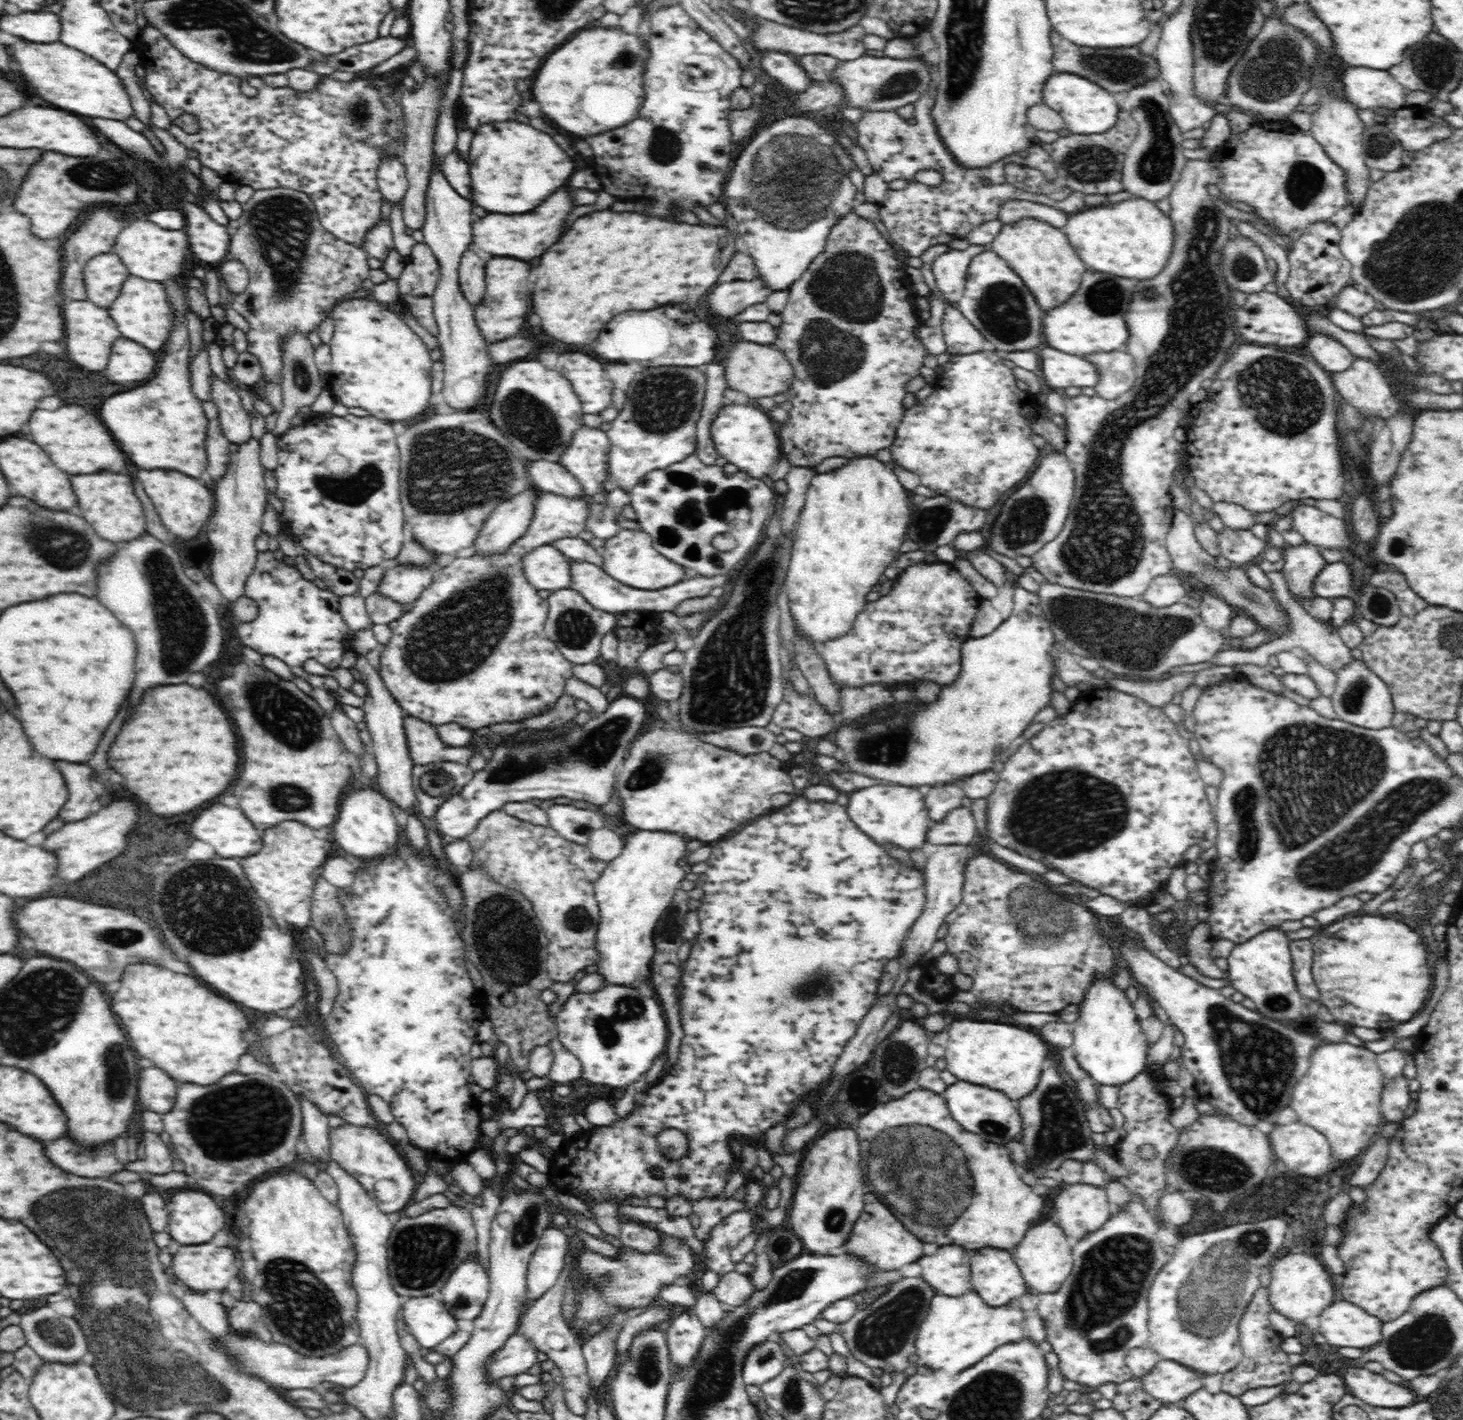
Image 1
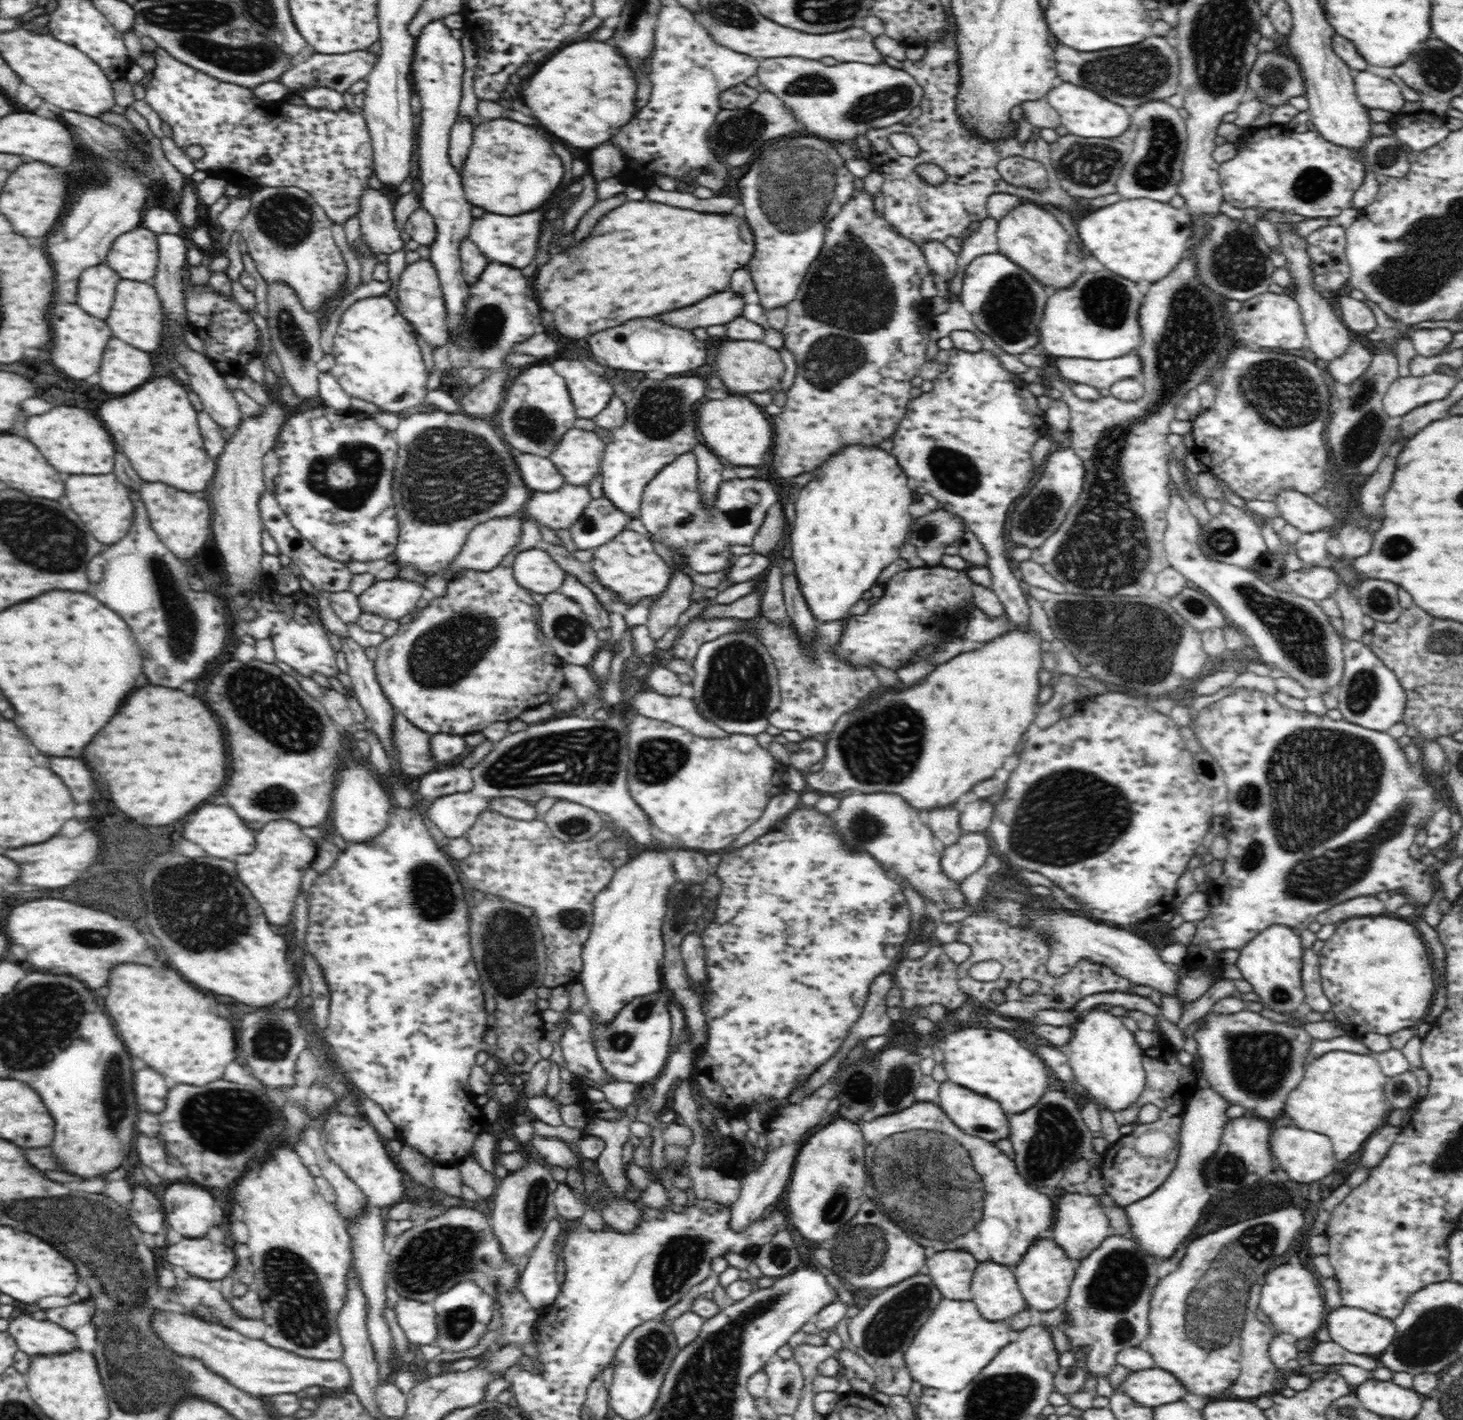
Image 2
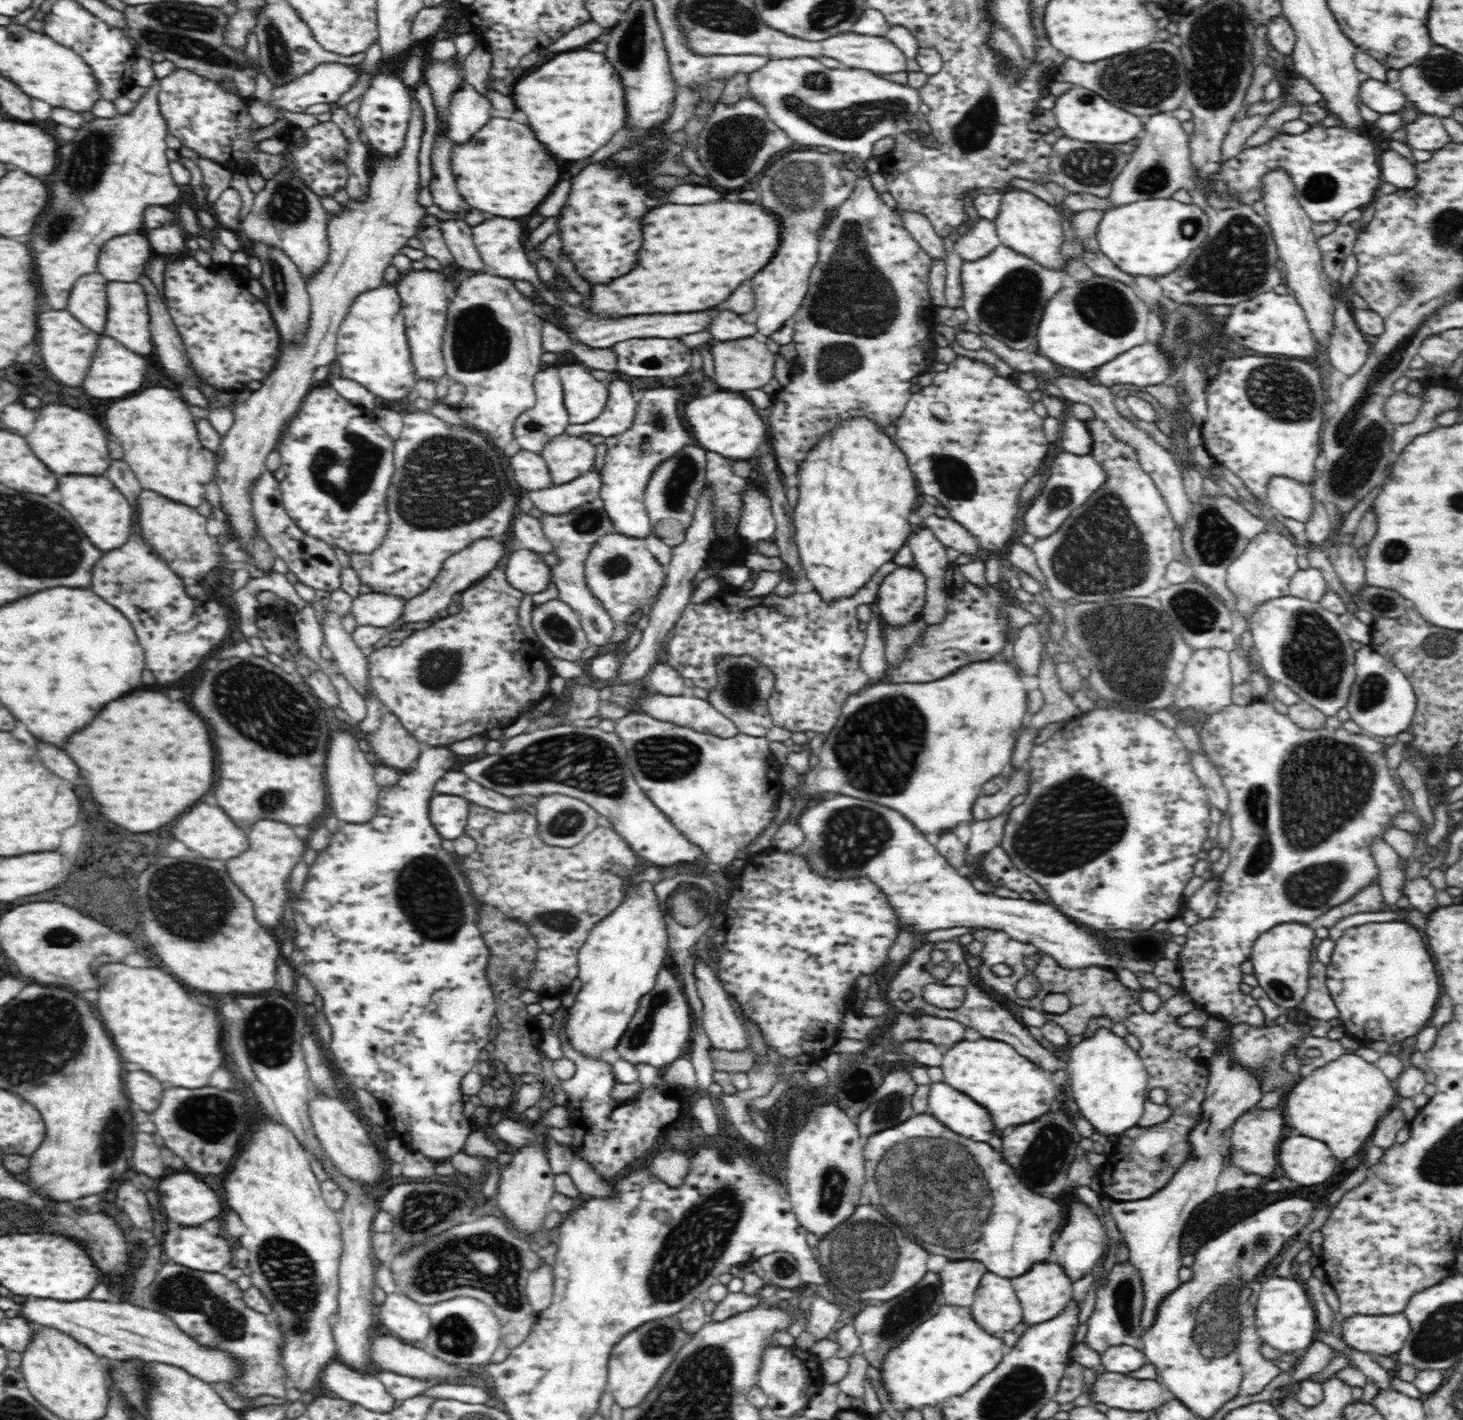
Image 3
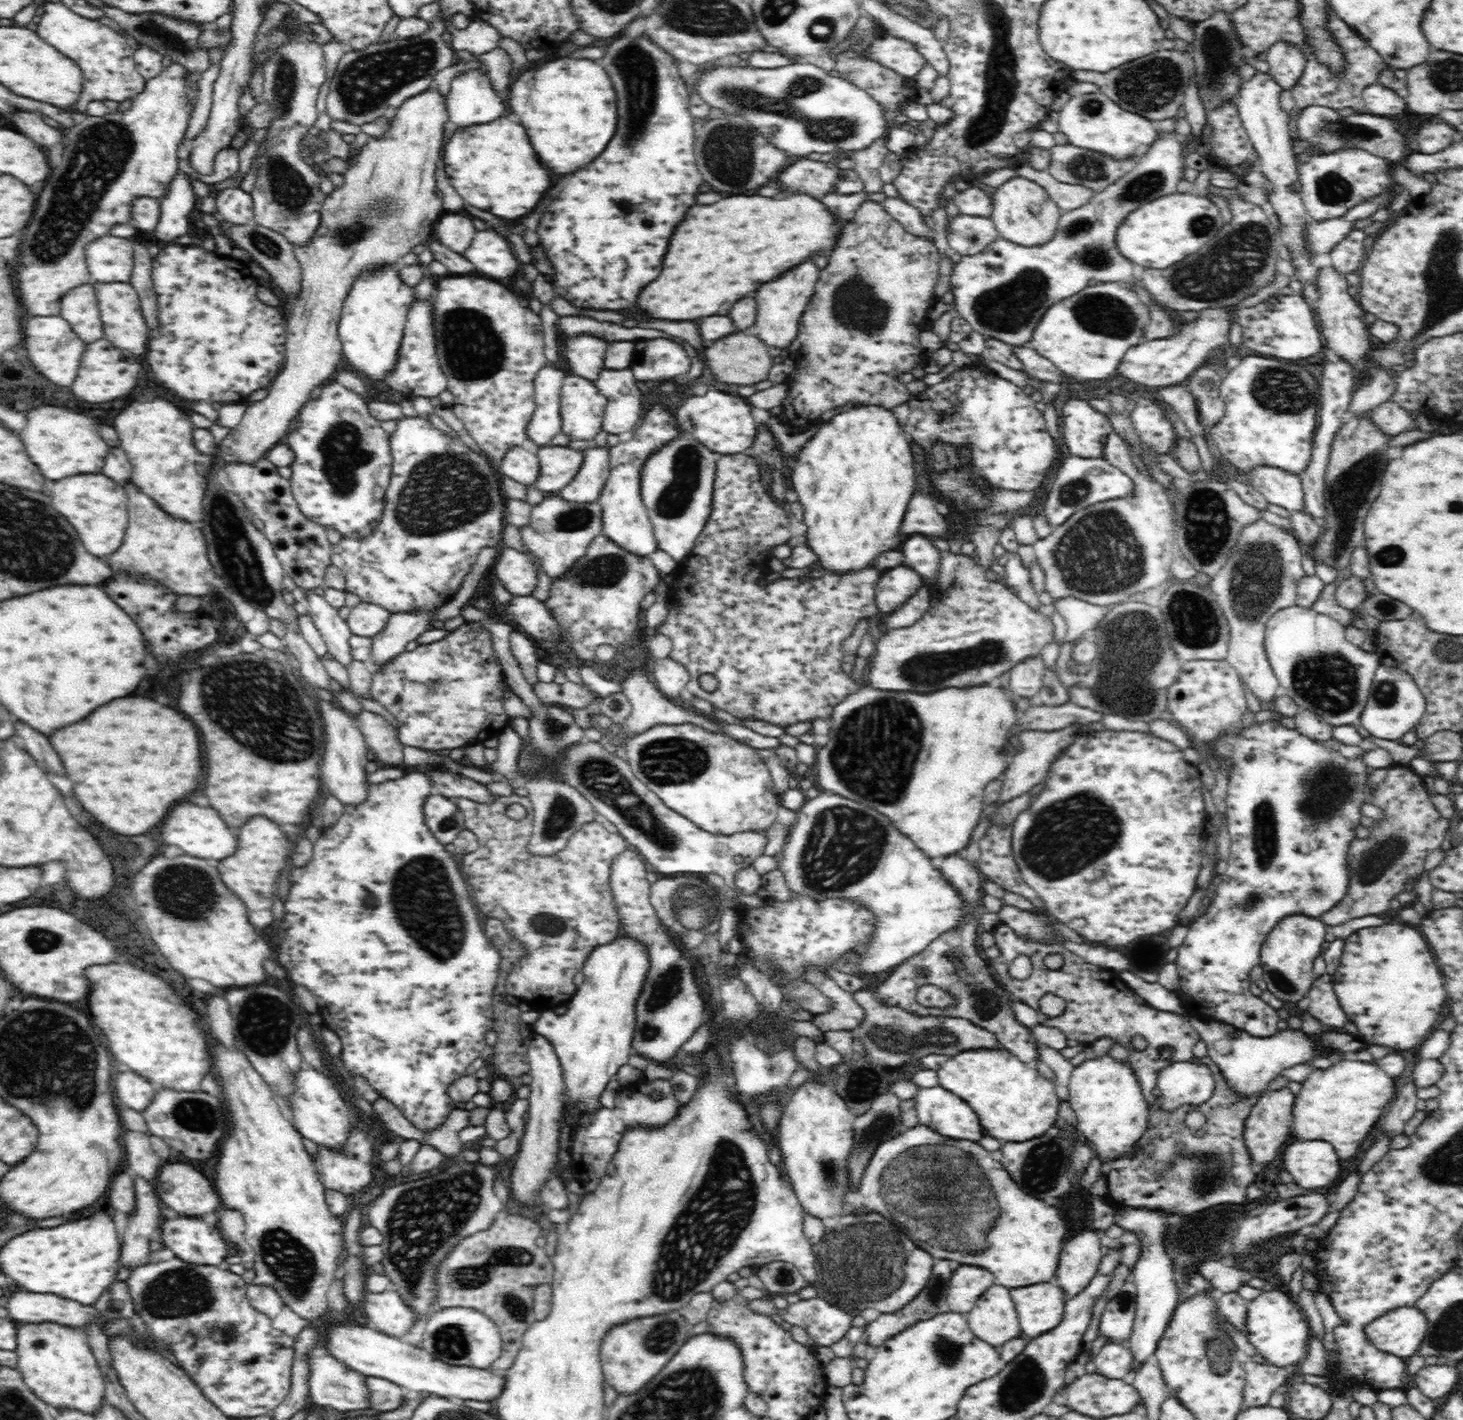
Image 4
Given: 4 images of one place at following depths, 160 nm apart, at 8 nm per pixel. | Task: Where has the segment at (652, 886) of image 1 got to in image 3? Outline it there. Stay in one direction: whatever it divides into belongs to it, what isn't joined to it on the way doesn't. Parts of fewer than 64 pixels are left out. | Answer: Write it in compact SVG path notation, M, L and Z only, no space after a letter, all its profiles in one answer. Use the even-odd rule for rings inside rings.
M642 882L638 886L627 887L620 908L604 922L596 924L579 950L578 978L582 981L582 986L576 993L574 1004L567 1008L566 1024L562 1029L567 1044L583 1058L604 1060L608 1052L618 1048L620 1038L626 1034L628 1024L638 1010L640 999L652 990L660 967L668 960L666 927L652 885Z

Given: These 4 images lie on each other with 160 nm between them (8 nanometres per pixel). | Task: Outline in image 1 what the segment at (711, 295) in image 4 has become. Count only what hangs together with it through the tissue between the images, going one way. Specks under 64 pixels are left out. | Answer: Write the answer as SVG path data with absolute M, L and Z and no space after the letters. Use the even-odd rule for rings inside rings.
M594 212L578 218L572 230L538 260L538 278L532 296L534 312L542 318L544 330L556 340L586 344L596 340L596 334L604 324L626 310L654 310L678 304L696 312L698 300L716 286L736 254L736 234L724 226L670 222L642 212Z

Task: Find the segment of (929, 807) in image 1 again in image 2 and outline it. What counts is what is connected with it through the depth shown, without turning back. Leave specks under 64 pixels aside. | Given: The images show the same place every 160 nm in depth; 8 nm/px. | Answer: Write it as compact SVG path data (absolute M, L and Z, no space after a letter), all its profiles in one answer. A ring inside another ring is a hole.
M957 808L941 809L925 814L924 820L932 834L942 842L944 848L956 844L962 836L962 827L960 827L960 816Z

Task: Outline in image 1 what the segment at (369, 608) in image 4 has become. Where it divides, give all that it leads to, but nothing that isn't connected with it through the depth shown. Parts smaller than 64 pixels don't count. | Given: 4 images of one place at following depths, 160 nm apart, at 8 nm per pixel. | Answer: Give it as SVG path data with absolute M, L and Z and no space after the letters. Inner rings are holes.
M397 565L384 572L376 593L396 604L412 604L433 581L434 567Z

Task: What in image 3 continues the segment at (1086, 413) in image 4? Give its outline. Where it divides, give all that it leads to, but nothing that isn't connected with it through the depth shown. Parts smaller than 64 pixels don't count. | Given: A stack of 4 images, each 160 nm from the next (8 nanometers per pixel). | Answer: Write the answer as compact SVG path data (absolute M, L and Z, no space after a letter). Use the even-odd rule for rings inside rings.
M1068 413L1066 418L1064 416L1060 442L1066 452L1078 456L1090 455L1094 450L1094 439L1088 424L1074 413Z

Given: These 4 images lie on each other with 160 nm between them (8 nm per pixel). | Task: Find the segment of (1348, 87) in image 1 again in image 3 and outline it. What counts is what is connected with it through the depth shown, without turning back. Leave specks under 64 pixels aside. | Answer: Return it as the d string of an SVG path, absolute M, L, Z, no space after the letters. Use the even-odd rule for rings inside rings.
M1369 78L1359 86L1359 98L1378 114L1397 113L1404 108L1406 96L1398 90L1392 90L1388 83Z

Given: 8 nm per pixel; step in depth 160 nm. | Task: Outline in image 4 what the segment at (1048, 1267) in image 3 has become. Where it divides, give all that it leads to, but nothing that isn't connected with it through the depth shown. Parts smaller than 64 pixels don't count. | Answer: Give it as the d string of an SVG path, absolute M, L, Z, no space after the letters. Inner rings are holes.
M1051 1283L1010 1290L1021 1337L1035 1340L1058 1327L1064 1318L1066 1296Z

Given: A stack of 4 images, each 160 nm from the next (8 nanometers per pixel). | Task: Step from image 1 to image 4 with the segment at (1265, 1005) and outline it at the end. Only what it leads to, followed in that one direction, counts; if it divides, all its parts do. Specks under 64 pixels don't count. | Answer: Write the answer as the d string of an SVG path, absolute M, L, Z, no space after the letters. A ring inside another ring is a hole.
M1292 913L1276 924L1272 932L1268 933L1260 954L1260 965L1264 972L1262 978L1268 991L1283 1002L1298 1003L1307 996L1315 980L1312 966L1314 960L1321 957L1324 951L1322 946L1326 942L1326 932L1329 928L1330 926L1319 917L1304 913Z

